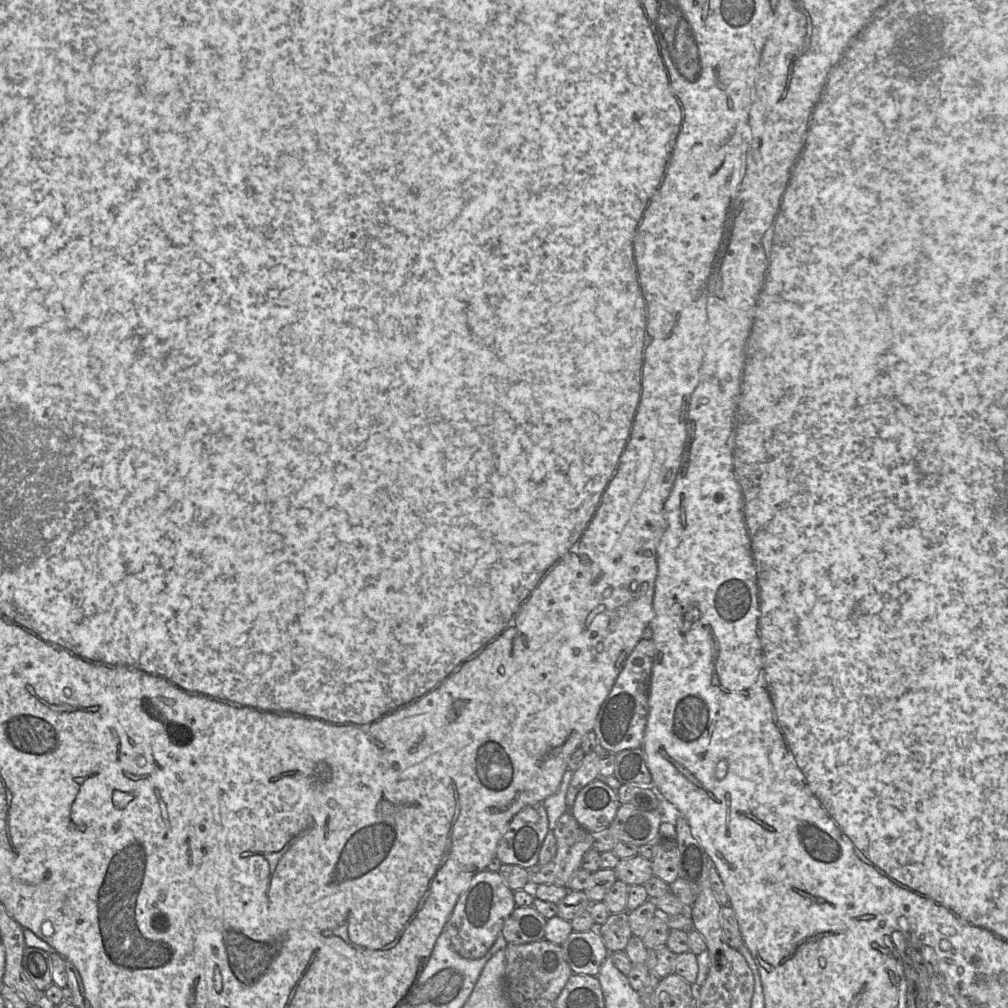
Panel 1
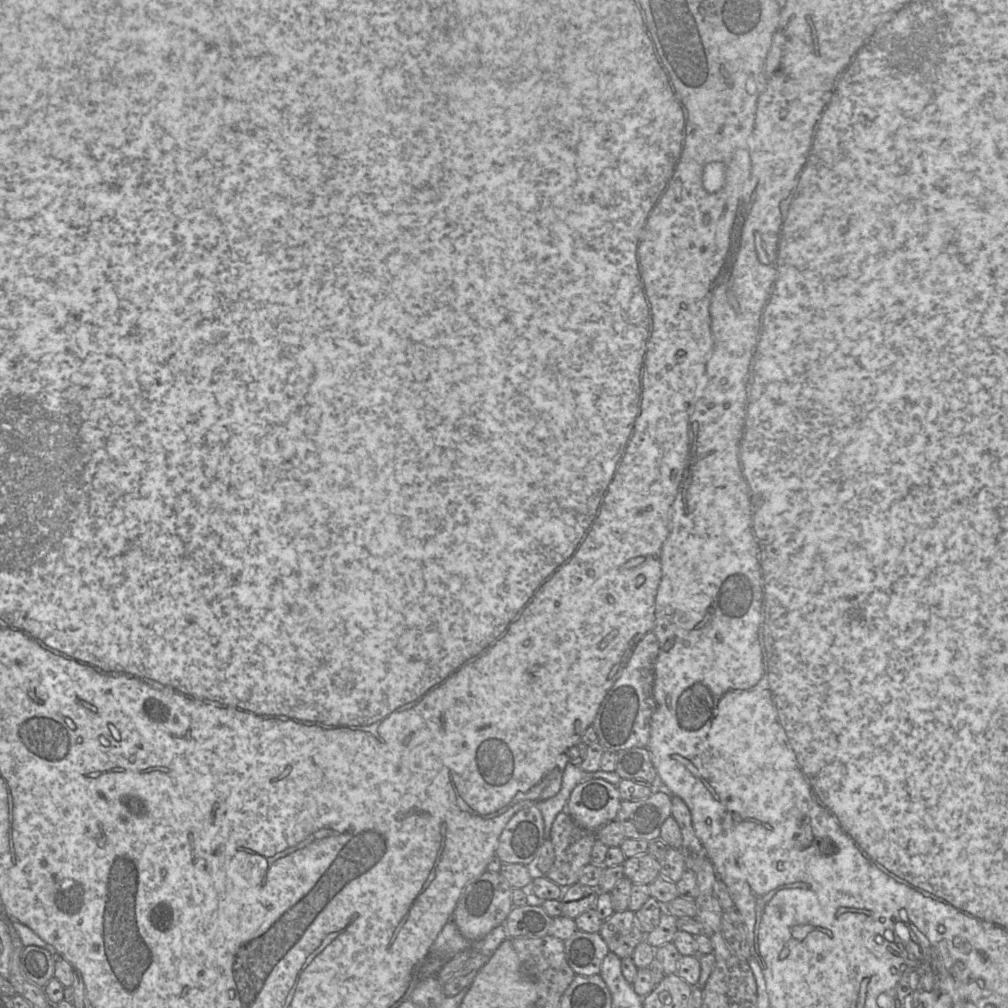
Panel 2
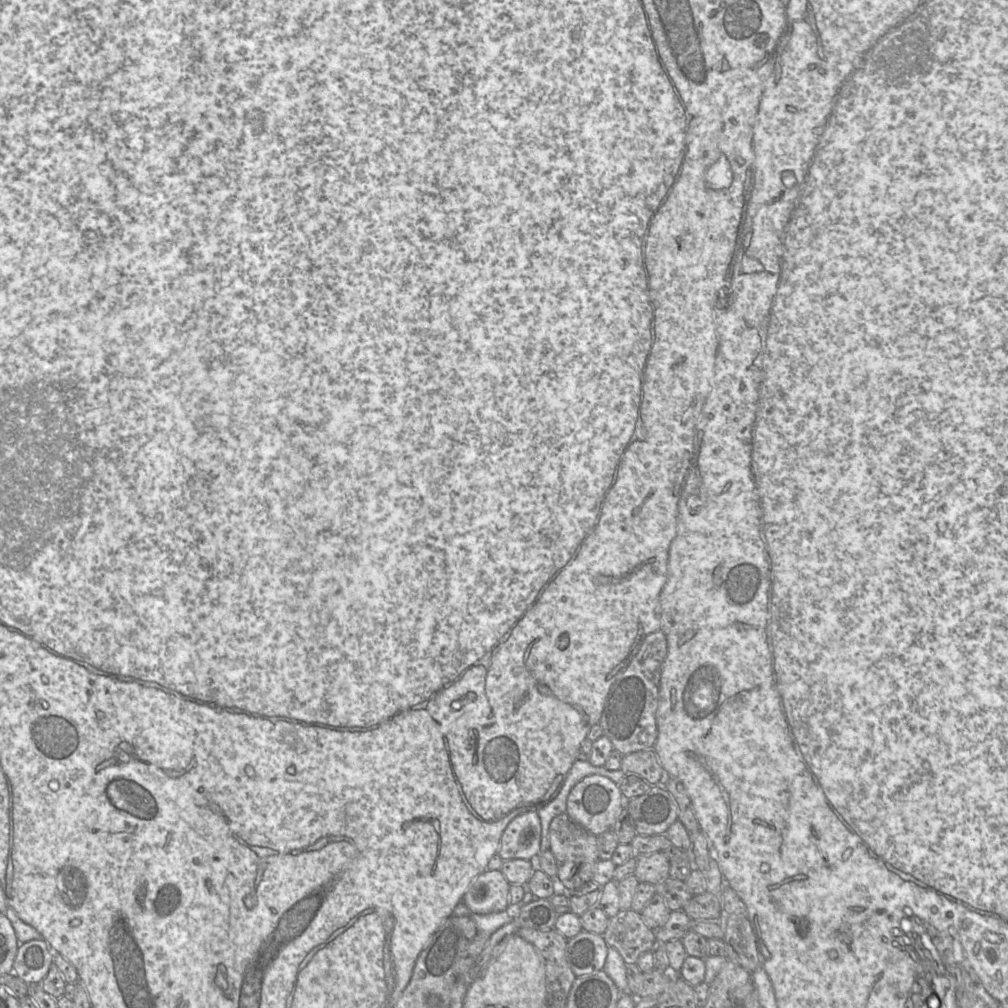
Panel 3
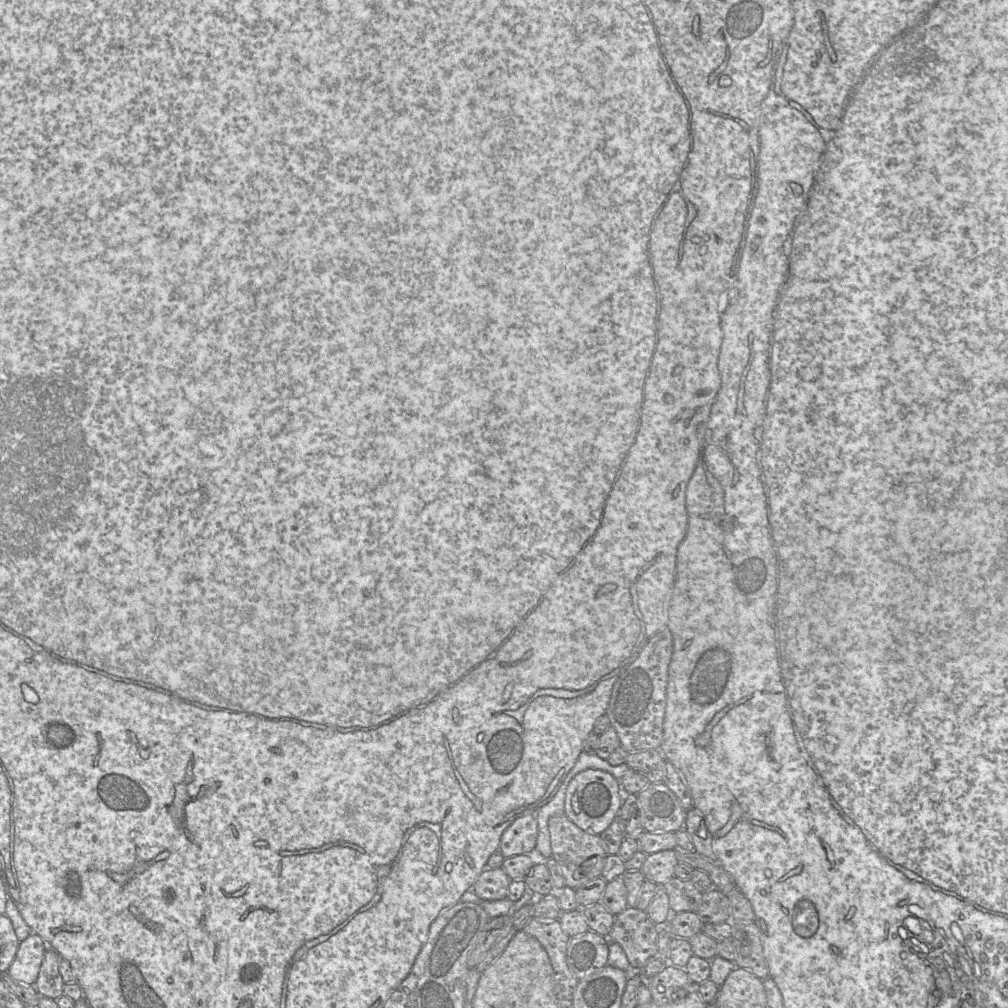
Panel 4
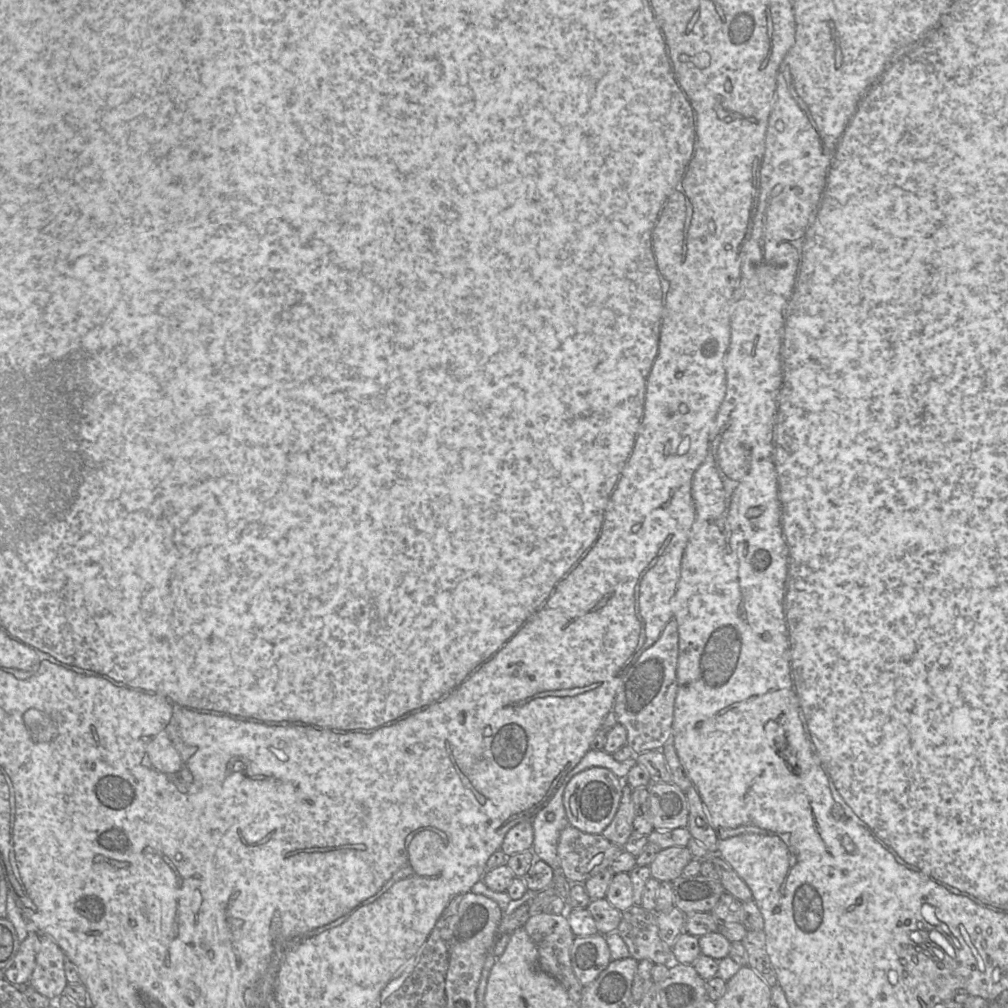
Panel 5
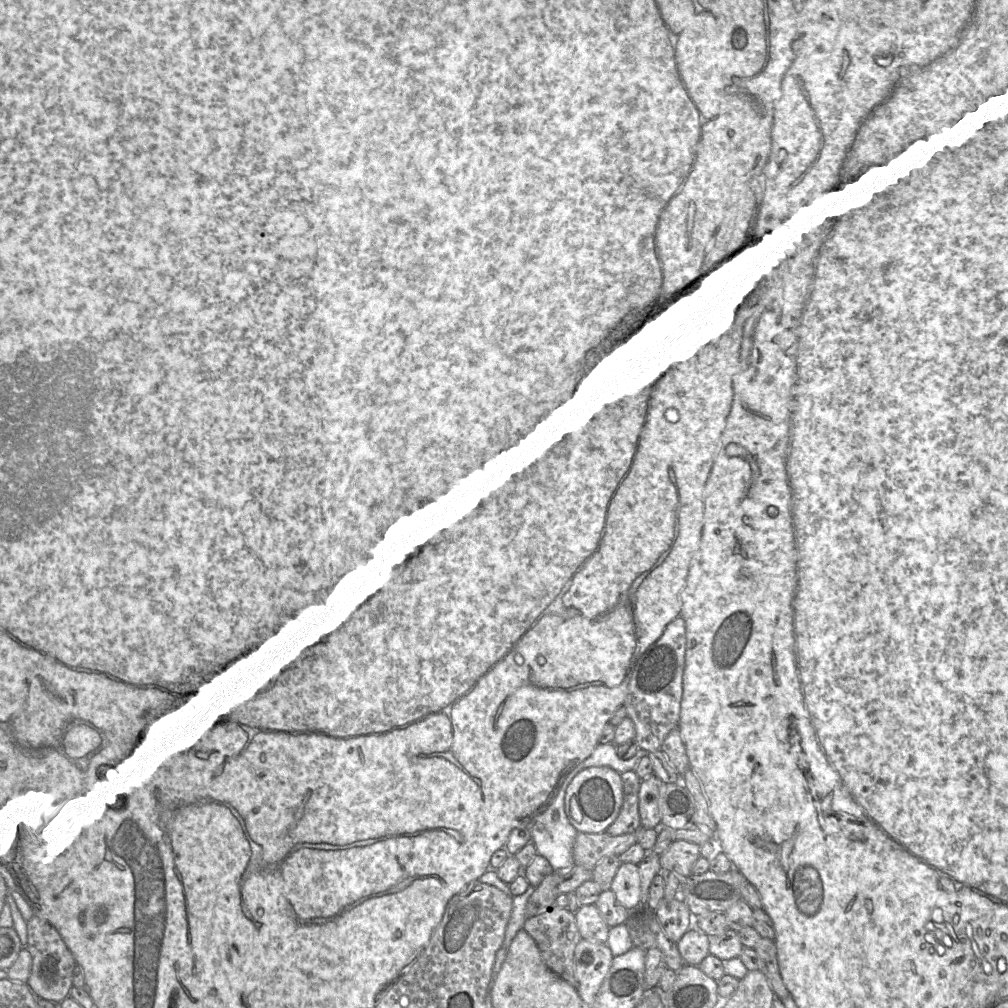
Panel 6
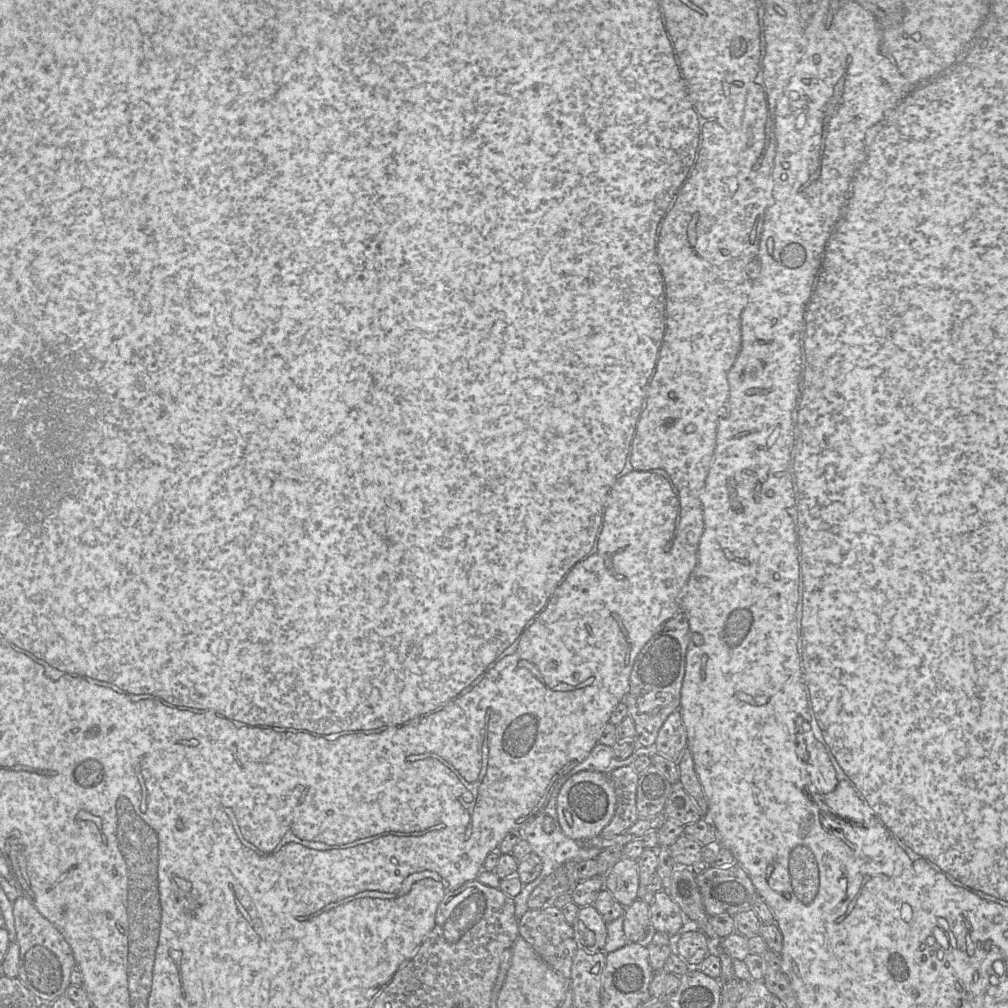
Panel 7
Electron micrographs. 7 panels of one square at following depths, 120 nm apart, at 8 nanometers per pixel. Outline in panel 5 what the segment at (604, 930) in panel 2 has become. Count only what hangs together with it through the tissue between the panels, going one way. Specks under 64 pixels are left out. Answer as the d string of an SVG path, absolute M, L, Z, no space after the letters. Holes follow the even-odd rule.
M632 905L622 911L616 932L623 939L630 956L637 961L650 960L654 964L670 965L672 948L662 941L656 913Z

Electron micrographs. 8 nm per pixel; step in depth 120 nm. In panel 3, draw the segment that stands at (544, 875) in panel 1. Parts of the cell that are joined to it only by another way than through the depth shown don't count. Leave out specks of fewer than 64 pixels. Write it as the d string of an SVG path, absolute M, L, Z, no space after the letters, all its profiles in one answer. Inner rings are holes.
M565 812L552 819L549 842L549 850L557 865L559 890L572 890L592 880L595 865L599 860L597 836L575 823Z

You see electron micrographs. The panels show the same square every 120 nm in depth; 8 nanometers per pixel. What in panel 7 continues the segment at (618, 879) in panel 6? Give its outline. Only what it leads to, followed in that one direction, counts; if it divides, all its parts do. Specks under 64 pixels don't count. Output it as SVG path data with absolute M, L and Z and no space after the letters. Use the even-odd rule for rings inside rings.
M622 857L602 877L605 877L605 888L624 908L638 899L639 868L637 860Z

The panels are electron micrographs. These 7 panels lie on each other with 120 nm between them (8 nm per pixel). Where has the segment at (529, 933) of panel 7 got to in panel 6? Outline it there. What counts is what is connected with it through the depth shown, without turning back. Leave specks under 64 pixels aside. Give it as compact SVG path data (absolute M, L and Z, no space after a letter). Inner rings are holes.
M552 907L542 914L527 918L522 929L534 939L547 968L577 988L574 975L574 951L582 938L576 925L575 913L571 913L567 907Z

